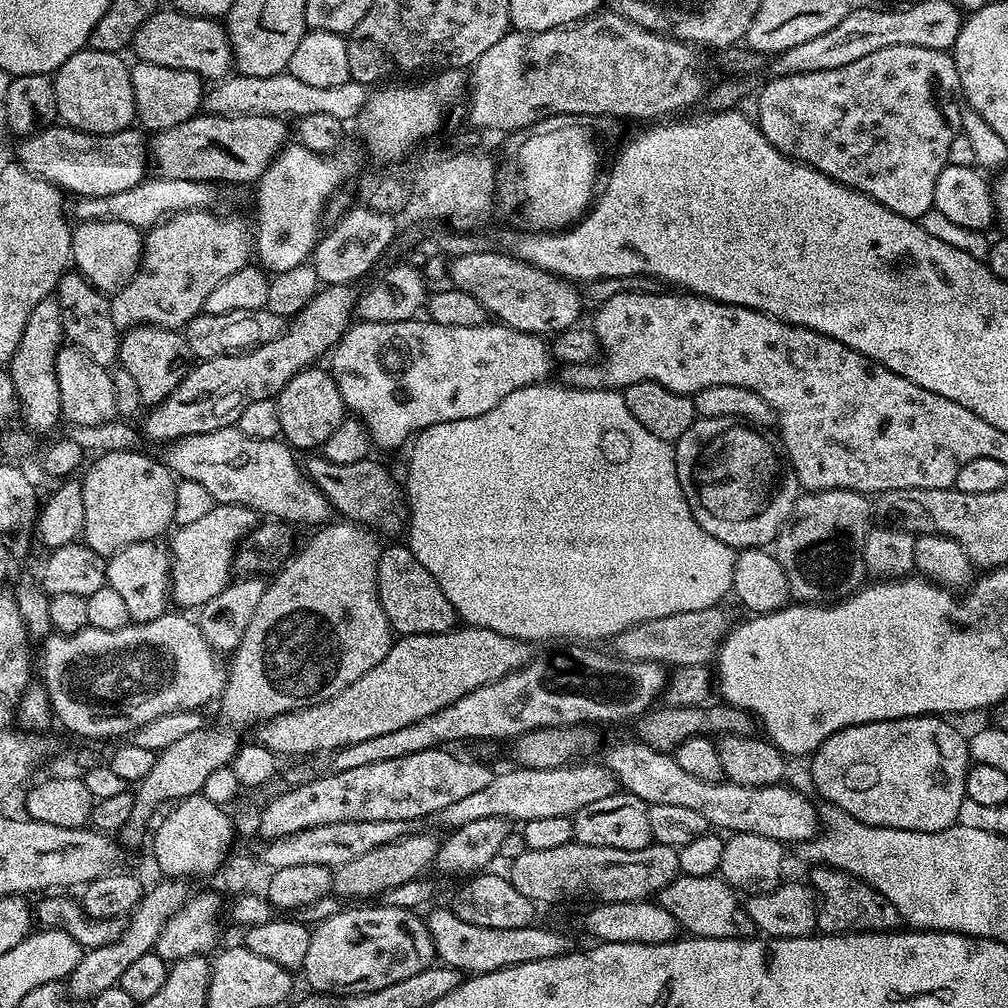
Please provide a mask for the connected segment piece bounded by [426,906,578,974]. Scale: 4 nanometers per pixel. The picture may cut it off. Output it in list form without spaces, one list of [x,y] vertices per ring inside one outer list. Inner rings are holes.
[[[451,907],[435,908],[426,916],[426,923],[437,957],[447,967],[457,968],[462,974],[493,972],[522,962],[542,962],[546,958],[565,956],[567,952],[577,951],[578,948],[578,944],[566,933],[558,932],[554,928],[539,928],[539,923],[536,922],[518,930],[494,930],[494,926],[474,926],[470,922],[462,922],[462,918],[458,918]]]

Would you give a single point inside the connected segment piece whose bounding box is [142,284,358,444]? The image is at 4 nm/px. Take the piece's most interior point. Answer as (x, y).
(213, 394)

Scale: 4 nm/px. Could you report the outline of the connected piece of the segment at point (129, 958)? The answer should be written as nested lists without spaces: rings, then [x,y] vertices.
[[[164,878],[161,884],[156,884],[153,888],[149,887],[140,898],[140,903],[136,905],[127,921],[122,938],[110,946],[98,946],[97,948],[87,949],[80,956],[78,966],[72,971],[71,976],[66,981],[68,987],[78,999],[84,1002],[91,1002],[102,990],[110,990],[119,985],[122,974],[126,974],[126,969],[142,954],[153,951],[163,928],[184,904],[190,899],[190,891],[183,879]]]

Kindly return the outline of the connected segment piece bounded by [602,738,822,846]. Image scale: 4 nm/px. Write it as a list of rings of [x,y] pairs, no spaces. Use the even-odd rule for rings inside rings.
[[[639,738],[624,740],[613,748],[606,748],[603,749],[605,752],[602,763],[616,775],[617,785],[623,791],[647,794],[652,798],[716,796],[714,824],[717,829],[725,828],[720,829],[725,833],[758,834],[771,840],[778,840],[785,846],[791,846],[811,840],[821,827],[822,820],[818,815],[818,808],[816,812],[815,806],[807,800],[809,797],[787,783],[781,782],[770,786],[738,786],[727,782],[711,784],[702,778],[694,778],[694,774],[686,774],[686,770],[678,766],[675,755],[654,750]]]

